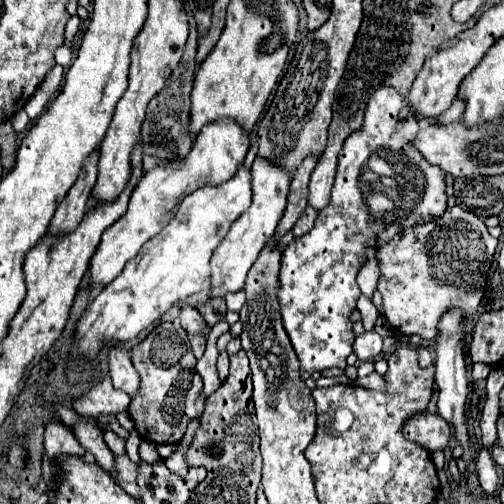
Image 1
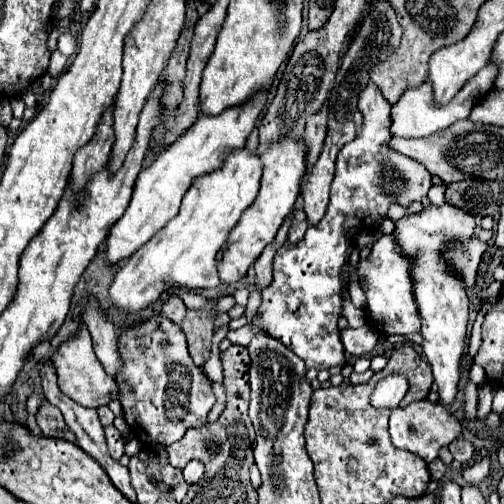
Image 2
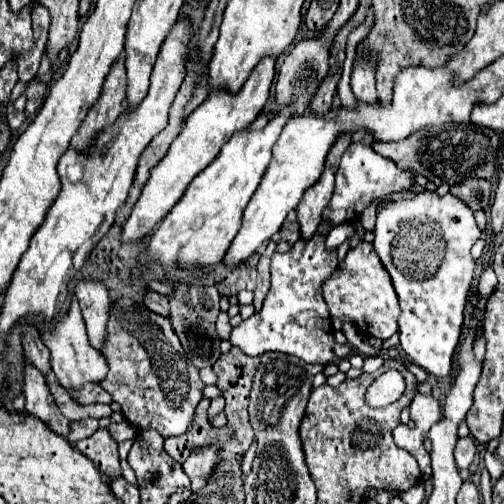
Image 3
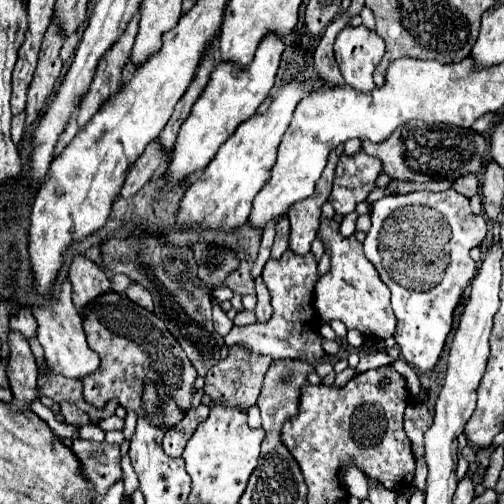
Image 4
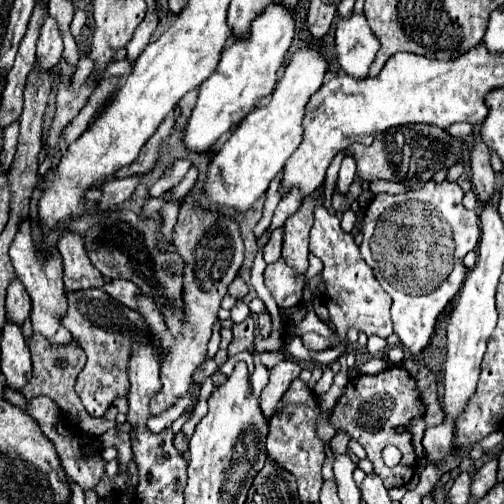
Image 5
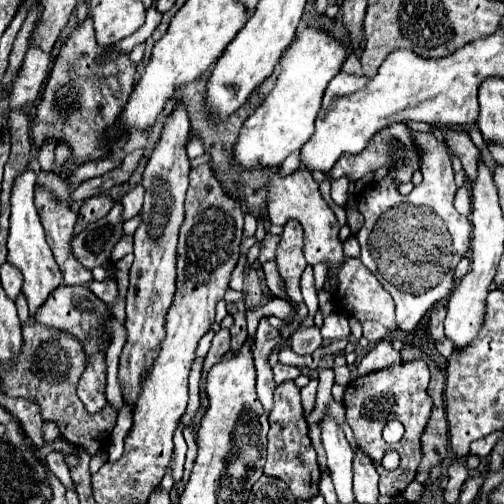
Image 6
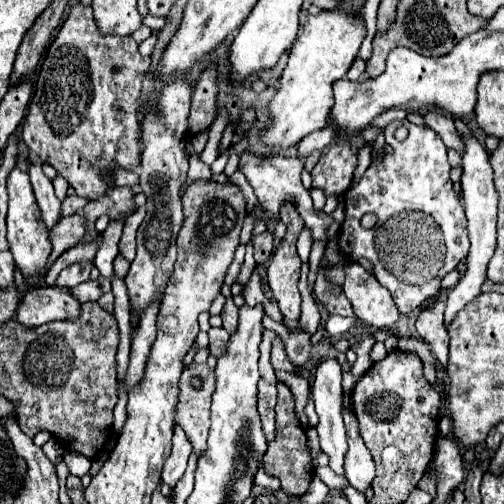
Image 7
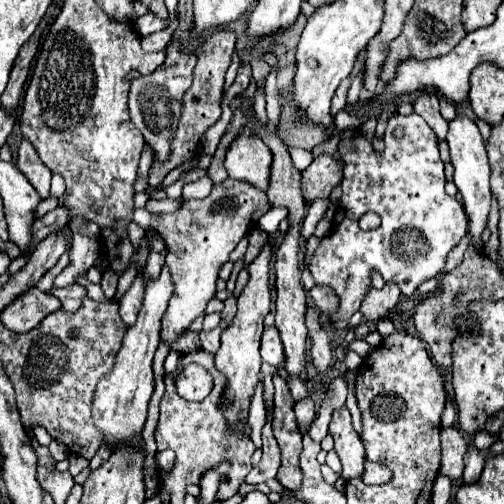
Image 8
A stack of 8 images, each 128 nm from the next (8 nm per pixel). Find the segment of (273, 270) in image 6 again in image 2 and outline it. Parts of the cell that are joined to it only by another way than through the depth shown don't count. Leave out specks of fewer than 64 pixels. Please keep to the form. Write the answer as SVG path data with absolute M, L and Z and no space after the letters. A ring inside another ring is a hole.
M368 84L362 90L358 110L362 114L362 130L338 152L336 176L332 180L326 216L316 226L310 226L298 244L292 246L286 242L276 252L274 280L268 288L262 290L260 318L252 326L248 324L238 330L228 330L228 340L232 344L248 346L252 336L264 328L270 336L282 340L298 358L302 358L308 370L330 370L334 366L342 368L346 364L338 318L342 316L342 290L346 288L342 268L354 250L354 238L348 236L348 230L376 230L380 220L386 218L390 204L398 202L410 208L412 202L422 202L432 186L432 174L420 162L388 148L388 140L392 138L392 104L384 100L376 84ZM388 166L398 170L404 178L400 194L390 196L388 188L380 180L380 172Z

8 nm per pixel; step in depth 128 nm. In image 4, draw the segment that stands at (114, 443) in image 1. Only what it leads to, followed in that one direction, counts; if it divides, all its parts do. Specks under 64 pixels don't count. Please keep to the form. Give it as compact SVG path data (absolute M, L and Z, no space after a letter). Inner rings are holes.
M66 438L64 444L76 452L84 476L92 482L96 494L104 498L118 480L122 480L120 468L120 444L92 442L82 438Z

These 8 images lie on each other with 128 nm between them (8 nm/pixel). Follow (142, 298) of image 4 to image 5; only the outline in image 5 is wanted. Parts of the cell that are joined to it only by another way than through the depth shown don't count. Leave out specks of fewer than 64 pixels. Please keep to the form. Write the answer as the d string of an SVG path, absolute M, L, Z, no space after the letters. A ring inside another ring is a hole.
M112 280L104 284L104 292L108 292L114 300L126 304L128 308L136 308L136 296L140 294L136 284L132 284L130 280Z

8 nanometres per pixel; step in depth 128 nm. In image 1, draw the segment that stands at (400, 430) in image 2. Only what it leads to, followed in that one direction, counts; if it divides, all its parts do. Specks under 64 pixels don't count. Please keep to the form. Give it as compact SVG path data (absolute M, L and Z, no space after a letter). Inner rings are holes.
M422 412L422 414L414 416L404 426L404 436L408 440L414 440L414 442L422 444L428 452L446 448L446 444L450 440L450 434L452 434L452 426L442 416L428 414L428 412Z

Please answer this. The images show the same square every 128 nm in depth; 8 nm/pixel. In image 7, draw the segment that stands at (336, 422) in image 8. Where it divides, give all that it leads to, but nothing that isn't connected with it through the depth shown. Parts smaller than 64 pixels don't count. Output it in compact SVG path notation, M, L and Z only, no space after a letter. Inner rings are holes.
M343 407L342 416L346 424L346 436L348 436L348 452L344 460L344 470L350 486L354 486L358 492L366 492L372 486L372 480L376 476L376 464L372 460L372 454L362 442L362 436L358 434L358 420L352 411Z

